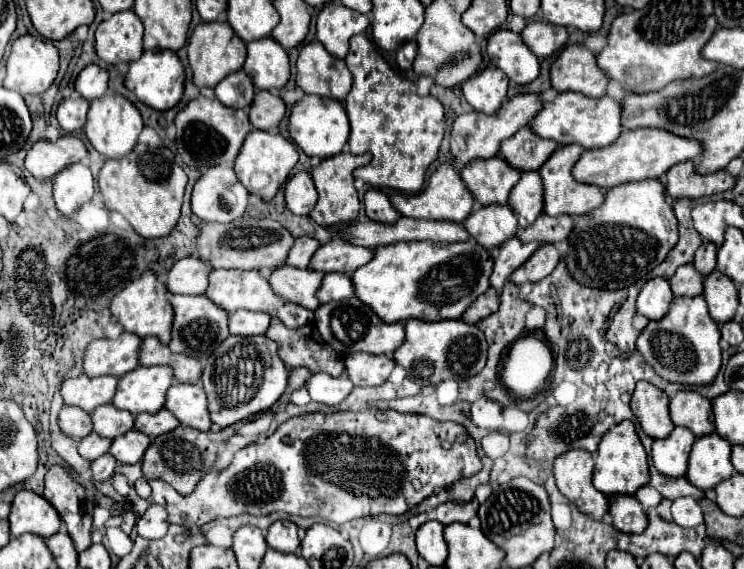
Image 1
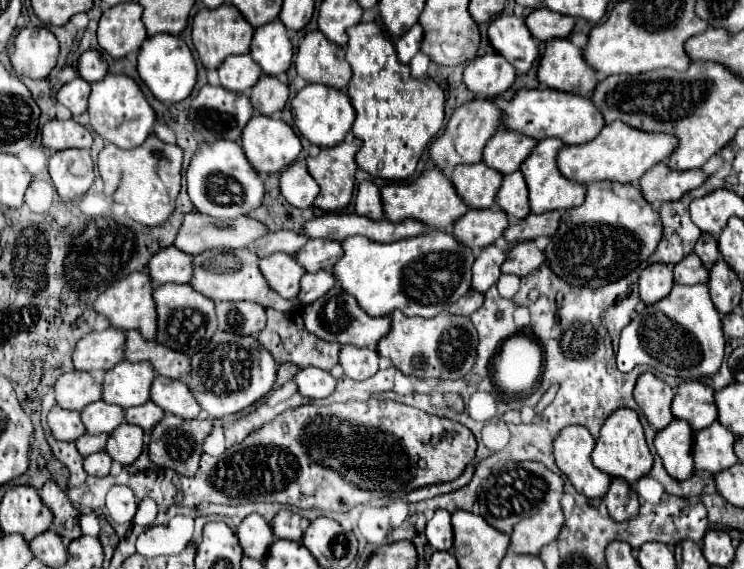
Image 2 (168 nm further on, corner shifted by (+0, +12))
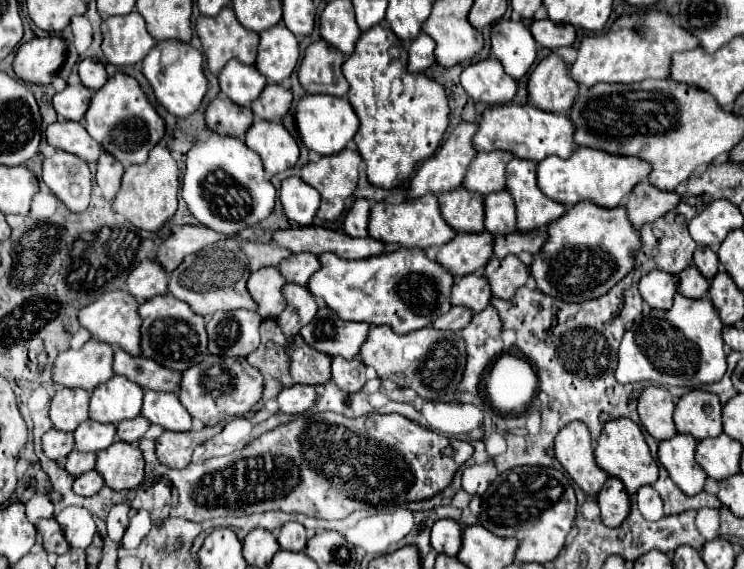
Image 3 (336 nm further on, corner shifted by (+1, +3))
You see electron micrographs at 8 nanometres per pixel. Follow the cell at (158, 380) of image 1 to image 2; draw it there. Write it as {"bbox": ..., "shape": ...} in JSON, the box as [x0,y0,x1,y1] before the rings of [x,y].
{"bbox":[102,362,156,406],"shape":[[[120,362],[104,374],[102,400],[122,406],[142,406],[150,400],[150,386],[156,372],[150,362]]]}

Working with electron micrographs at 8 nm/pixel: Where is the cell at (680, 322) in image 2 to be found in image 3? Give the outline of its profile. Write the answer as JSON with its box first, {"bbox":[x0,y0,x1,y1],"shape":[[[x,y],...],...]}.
{"bbox":[615,293,727,389],"shape":[[[677,293],[671,309],[653,309],[627,329],[619,347],[615,377],[619,383],[653,381],[657,385],[681,385],[689,389],[715,383],[727,369],[721,329],[723,323],[717,309],[707,297],[689,299]]]}

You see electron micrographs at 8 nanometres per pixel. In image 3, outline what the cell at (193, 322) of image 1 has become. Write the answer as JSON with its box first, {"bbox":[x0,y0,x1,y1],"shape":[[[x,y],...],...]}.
{"bbox":[139,295,207,373],"shape":[[[157,295],[139,305],[141,325],[141,355],[157,361],[159,365],[183,373],[185,369],[201,363],[207,355],[207,333],[205,319],[189,309],[183,301],[177,301],[173,295]]]}

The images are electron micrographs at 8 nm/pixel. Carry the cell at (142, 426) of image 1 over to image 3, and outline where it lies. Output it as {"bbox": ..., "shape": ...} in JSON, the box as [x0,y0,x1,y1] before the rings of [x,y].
{"bbox":[117,415,149,443],"shape":[[[139,415],[135,419],[127,419],[117,425],[117,439],[125,443],[137,443],[147,429],[149,429],[149,423]]]}

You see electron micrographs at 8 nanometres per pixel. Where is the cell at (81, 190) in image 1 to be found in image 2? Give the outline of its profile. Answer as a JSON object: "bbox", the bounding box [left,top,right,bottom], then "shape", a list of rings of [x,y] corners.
{"bbox":[50,150,94,202],"shape":[[[62,150],[52,154],[50,178],[64,202],[82,198],[94,180],[94,162],[88,150]]]}

